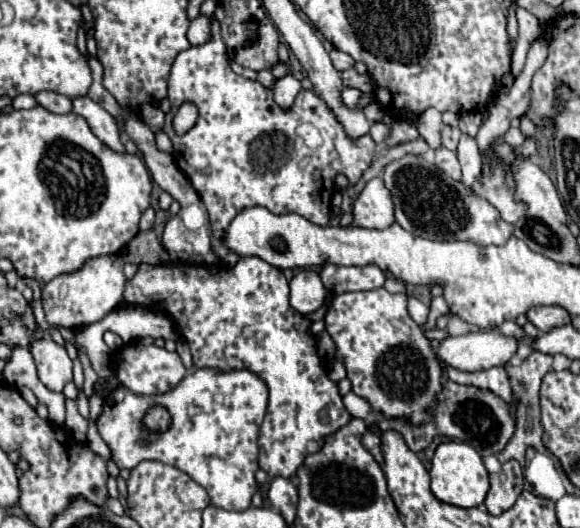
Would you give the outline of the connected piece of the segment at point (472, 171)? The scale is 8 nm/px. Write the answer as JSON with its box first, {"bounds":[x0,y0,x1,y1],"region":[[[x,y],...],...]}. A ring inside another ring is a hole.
{"bounds":[457,134,481,190],"region":[[[461,134],[459,146],[457,146],[457,156],[459,156],[459,164],[463,168],[463,184],[471,190],[473,184],[477,184],[477,178],[481,174],[481,154],[479,154],[475,138]]]}

